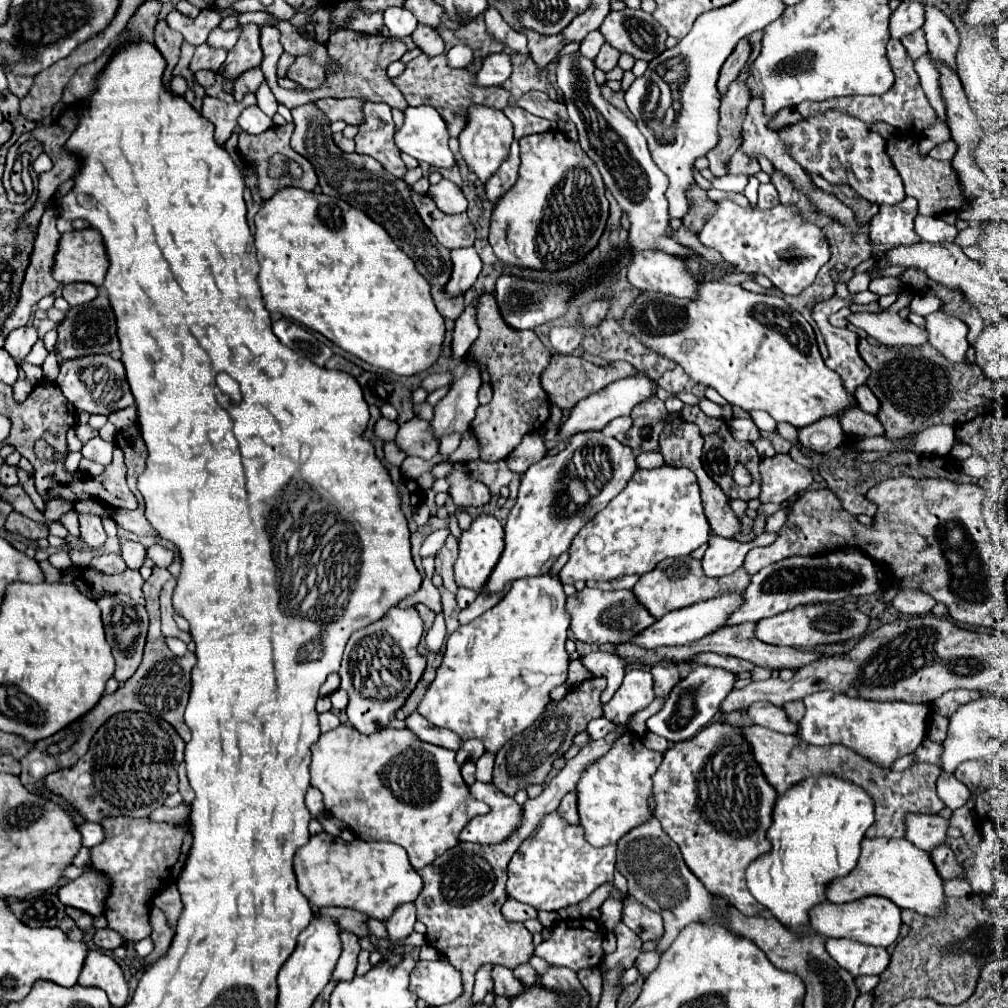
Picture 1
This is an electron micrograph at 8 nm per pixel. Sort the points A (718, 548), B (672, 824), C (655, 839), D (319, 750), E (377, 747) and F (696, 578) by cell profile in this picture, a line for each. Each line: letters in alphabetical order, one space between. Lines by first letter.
A
B
C
D E
F

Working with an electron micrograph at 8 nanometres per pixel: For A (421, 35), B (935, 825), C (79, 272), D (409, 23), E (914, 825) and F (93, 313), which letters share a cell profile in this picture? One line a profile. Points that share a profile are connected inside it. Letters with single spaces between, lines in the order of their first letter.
A
B E
C
D
F

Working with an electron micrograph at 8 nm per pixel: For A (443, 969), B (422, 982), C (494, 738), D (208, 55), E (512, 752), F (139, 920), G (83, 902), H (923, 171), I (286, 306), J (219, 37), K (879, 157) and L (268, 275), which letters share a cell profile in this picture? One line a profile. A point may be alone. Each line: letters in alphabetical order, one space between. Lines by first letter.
A B
C
D
E
F
G
H
I L
J
K

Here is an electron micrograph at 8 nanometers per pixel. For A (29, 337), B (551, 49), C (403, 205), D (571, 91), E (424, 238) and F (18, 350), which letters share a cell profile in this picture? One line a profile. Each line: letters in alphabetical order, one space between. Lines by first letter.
A F
B
C E
D

